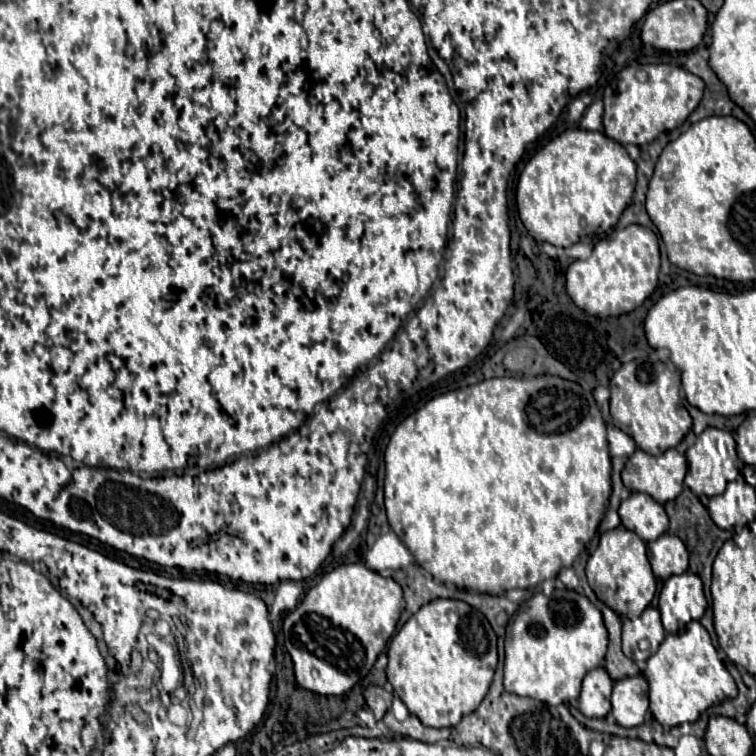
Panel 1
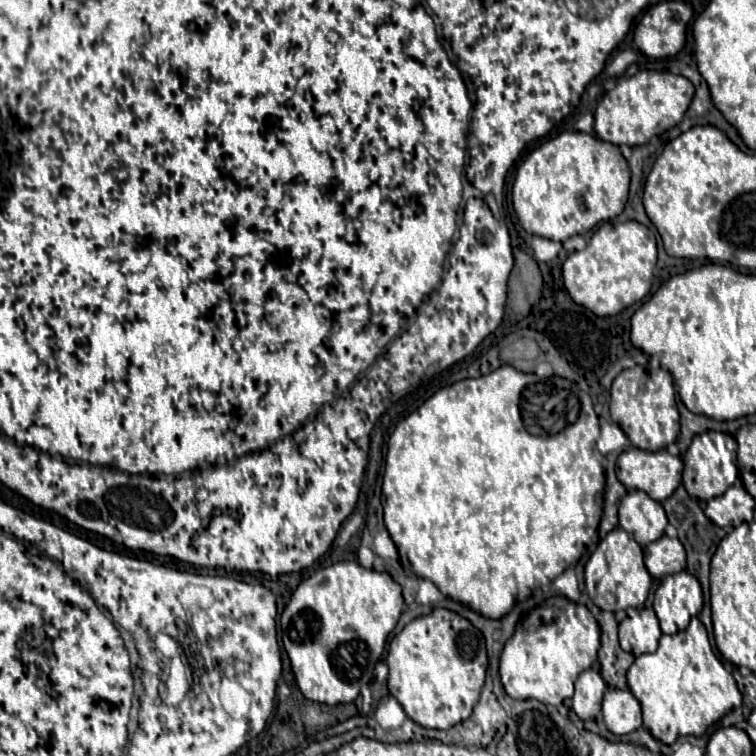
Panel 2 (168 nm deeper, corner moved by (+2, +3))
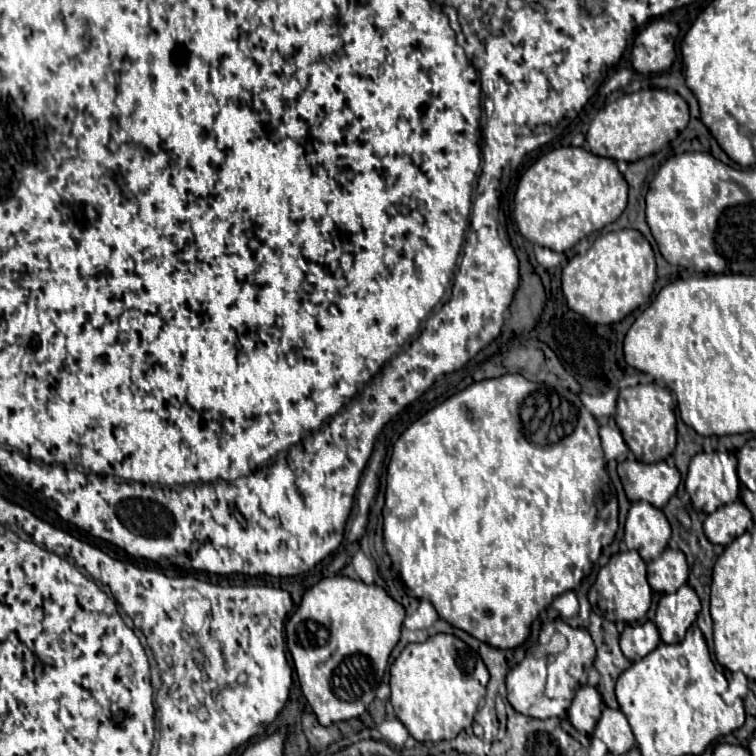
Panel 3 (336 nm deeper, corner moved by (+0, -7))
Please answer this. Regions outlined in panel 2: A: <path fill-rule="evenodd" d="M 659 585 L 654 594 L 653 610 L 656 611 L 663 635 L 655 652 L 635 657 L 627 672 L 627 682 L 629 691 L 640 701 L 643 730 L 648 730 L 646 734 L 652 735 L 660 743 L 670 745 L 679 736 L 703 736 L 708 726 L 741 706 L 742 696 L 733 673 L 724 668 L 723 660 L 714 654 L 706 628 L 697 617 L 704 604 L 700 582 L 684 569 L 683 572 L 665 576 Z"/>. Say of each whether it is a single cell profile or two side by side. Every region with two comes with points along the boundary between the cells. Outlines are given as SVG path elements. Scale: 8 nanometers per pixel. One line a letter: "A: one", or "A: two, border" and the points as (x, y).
A: two, border (696, 616), (681, 631), (663, 634)

